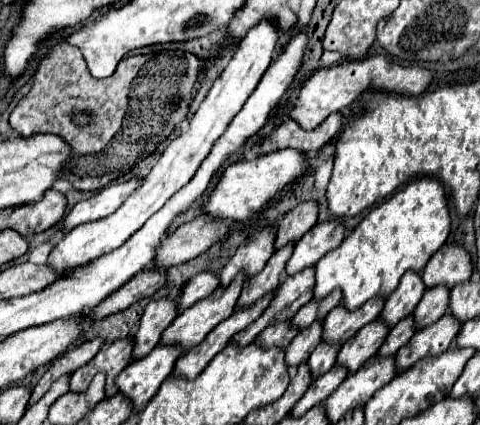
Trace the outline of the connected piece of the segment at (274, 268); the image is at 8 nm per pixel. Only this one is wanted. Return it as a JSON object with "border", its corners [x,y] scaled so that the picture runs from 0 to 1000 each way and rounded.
{"border":[[[598,572],[594,581],[577,586],[569,595],[569,605],[560,609],[560,619],[548,628],[548,638],[540,638],[535,647],[527,647],[527,652],[515,656],[515,666],[510,666],[506,685],[502,685],[502,699],[494,708],[494,727],[506,727],[506,722],[531,713],[552,689],[560,689],[560,685],[569,685],[569,680],[581,675],[594,619],[606,605],[610,581],[615,581],[615,572]]]}

